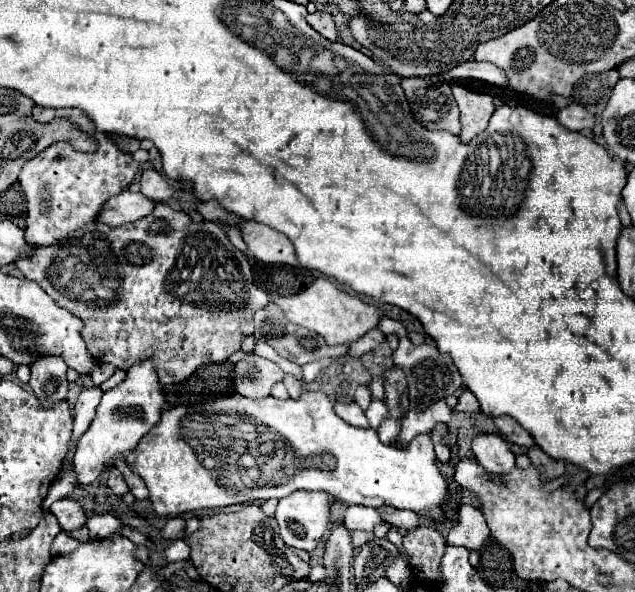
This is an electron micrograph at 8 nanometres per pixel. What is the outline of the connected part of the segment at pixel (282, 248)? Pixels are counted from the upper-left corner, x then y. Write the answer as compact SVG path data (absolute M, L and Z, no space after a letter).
M243 222L241 234L249 252L263 264L285 264L299 268L295 248L287 236L259 222Z

